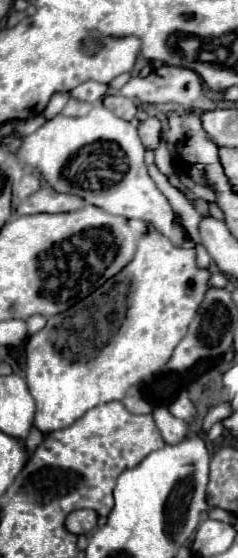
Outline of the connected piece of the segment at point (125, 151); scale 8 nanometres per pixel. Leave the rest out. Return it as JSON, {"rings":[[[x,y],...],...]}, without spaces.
{"rings":[[[100,102],[92,106],[92,110],[82,118],[70,118],[64,114],[54,116],[52,120],[46,120],[44,126],[40,126],[34,134],[26,136],[22,140],[22,146],[18,150],[20,160],[38,170],[46,184],[64,194],[74,194],[84,198],[86,204],[98,206],[108,214],[124,216],[124,218],[138,218],[144,222],[152,222],[156,230],[164,236],[168,236],[176,246],[192,246],[192,240],[184,236],[184,228],[174,226],[174,212],[166,200],[166,196],[156,188],[154,180],[150,178],[146,164],[144,164],[144,144],[138,136],[136,126],[132,126],[128,120],[118,118],[114,112],[104,108]]]}

